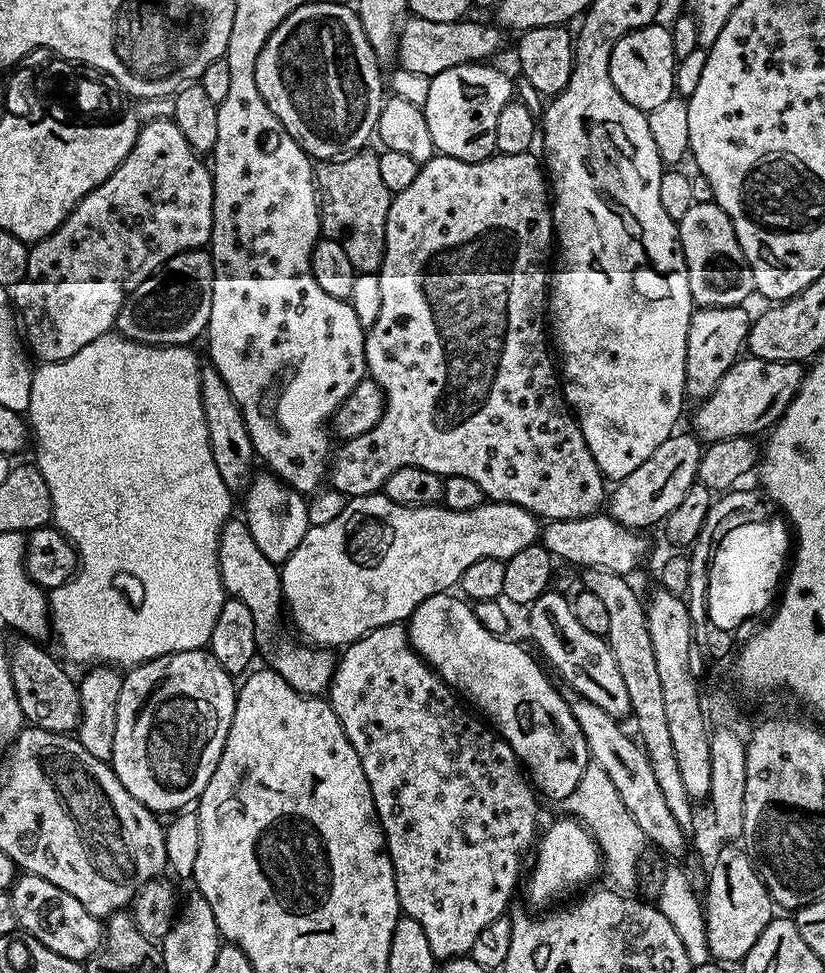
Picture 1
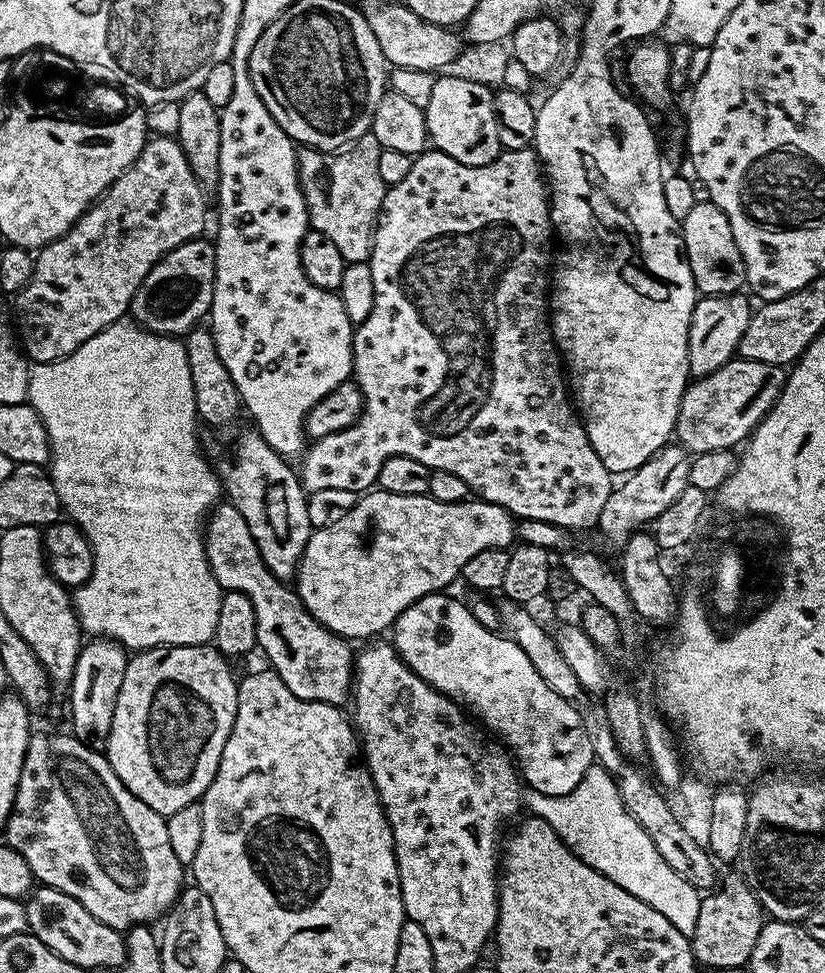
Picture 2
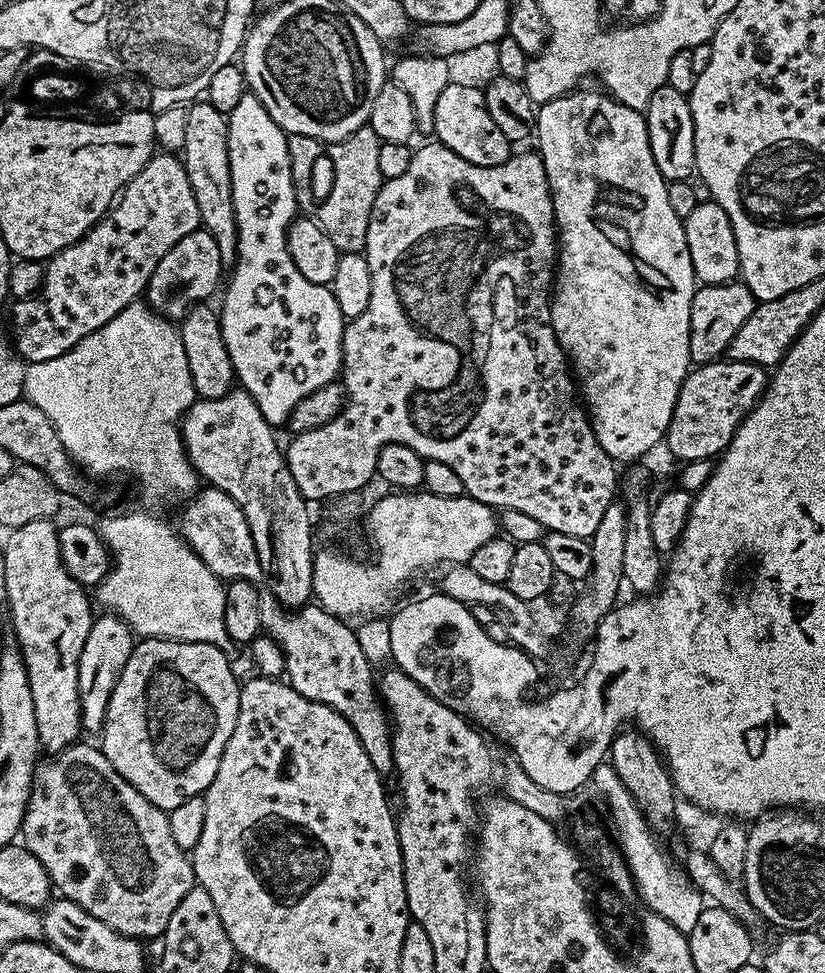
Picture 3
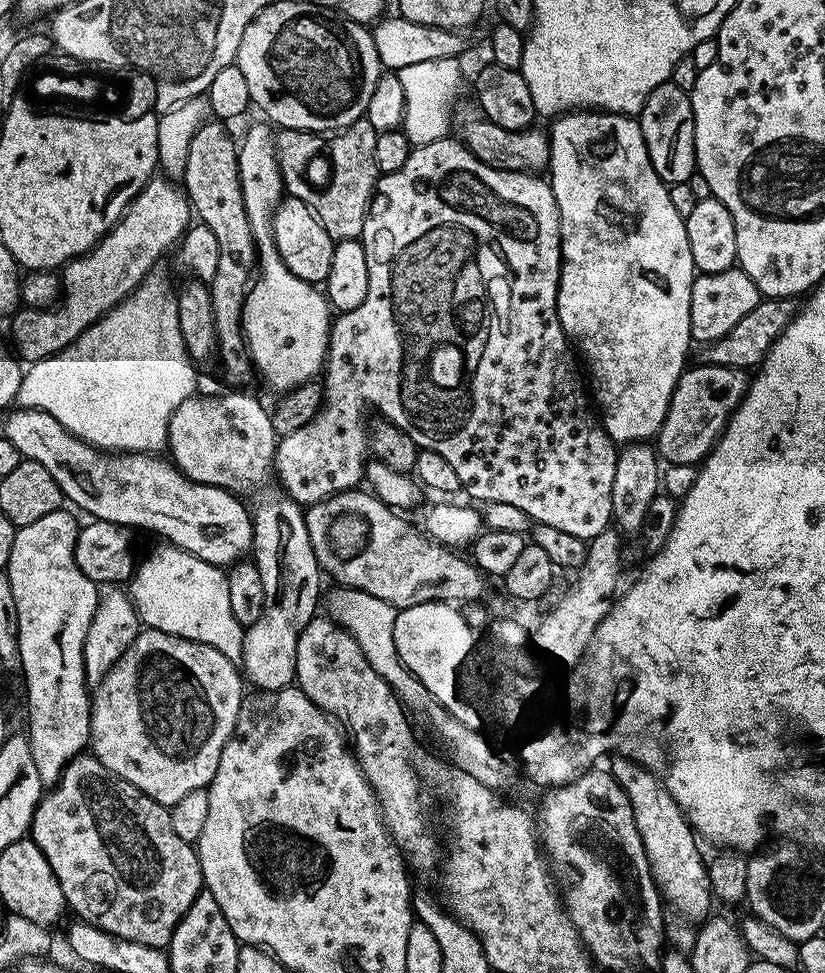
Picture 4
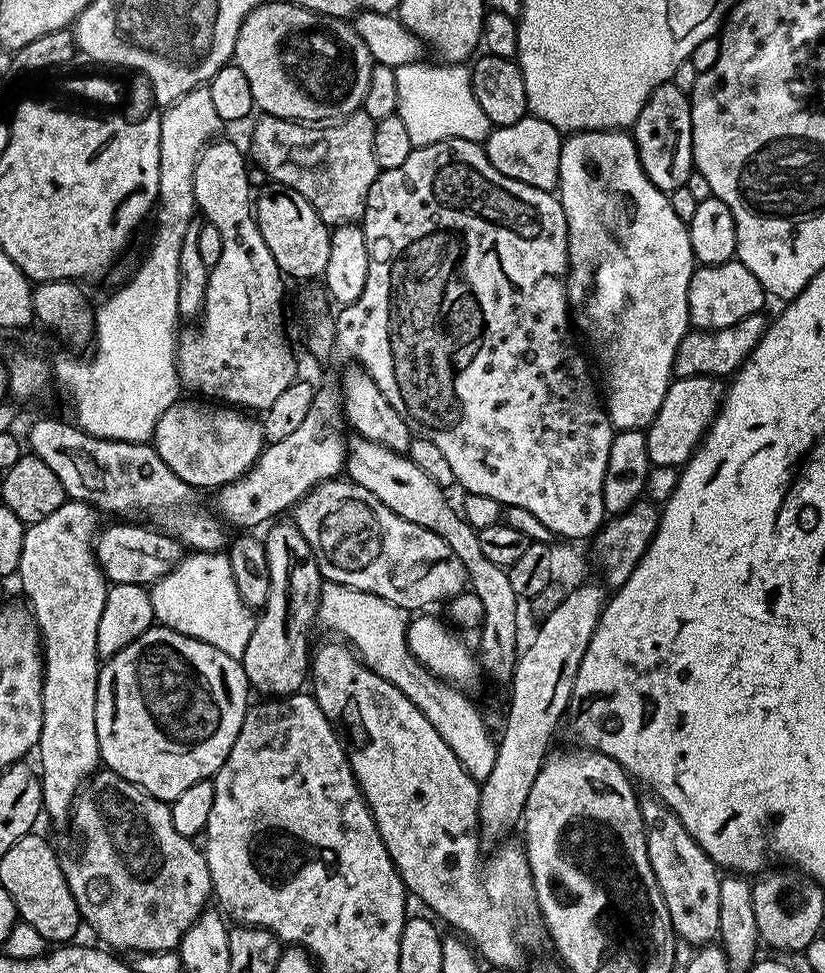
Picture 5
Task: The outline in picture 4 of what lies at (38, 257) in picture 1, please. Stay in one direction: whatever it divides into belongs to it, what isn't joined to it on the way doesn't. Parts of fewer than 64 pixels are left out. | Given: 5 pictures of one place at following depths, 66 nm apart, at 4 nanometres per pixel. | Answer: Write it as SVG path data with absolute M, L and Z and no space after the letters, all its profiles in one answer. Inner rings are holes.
M157 174L130 202L122 218L91 250L65 264L58 276L64 305L21 307L11 317L14 352L21 361L35 362L58 354L74 343L92 324L121 304L161 263L160 258L179 245L194 213L187 195L175 179Z

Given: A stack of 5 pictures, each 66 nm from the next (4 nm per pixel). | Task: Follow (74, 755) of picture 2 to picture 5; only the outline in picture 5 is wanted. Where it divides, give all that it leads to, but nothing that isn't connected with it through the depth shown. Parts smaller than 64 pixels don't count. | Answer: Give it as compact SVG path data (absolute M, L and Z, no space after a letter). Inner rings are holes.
M97 770L88 777L72 803L70 824L76 827L84 849L77 860L64 864L64 877L70 886L70 894L74 894L81 921L87 927L89 924L105 940L103 943L109 949L121 953L171 952L179 949L180 940L209 907L214 893L210 866L204 853L197 845L196 848L192 845L195 843L189 837L174 830L171 807L142 791L137 784L123 780L117 772Z

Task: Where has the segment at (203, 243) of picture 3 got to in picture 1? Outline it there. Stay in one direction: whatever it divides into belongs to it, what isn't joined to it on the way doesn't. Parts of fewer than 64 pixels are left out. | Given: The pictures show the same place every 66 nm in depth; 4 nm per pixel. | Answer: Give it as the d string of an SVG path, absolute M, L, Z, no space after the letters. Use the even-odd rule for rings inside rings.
M207 247L191 248L182 254L174 254L162 265L156 275L146 278L142 286L138 286L126 298L122 310L116 319L115 331L123 339L133 340L139 344L183 344L191 345L205 335L210 322L210 306L212 305L212 291L214 290L214 262L211 251Z

